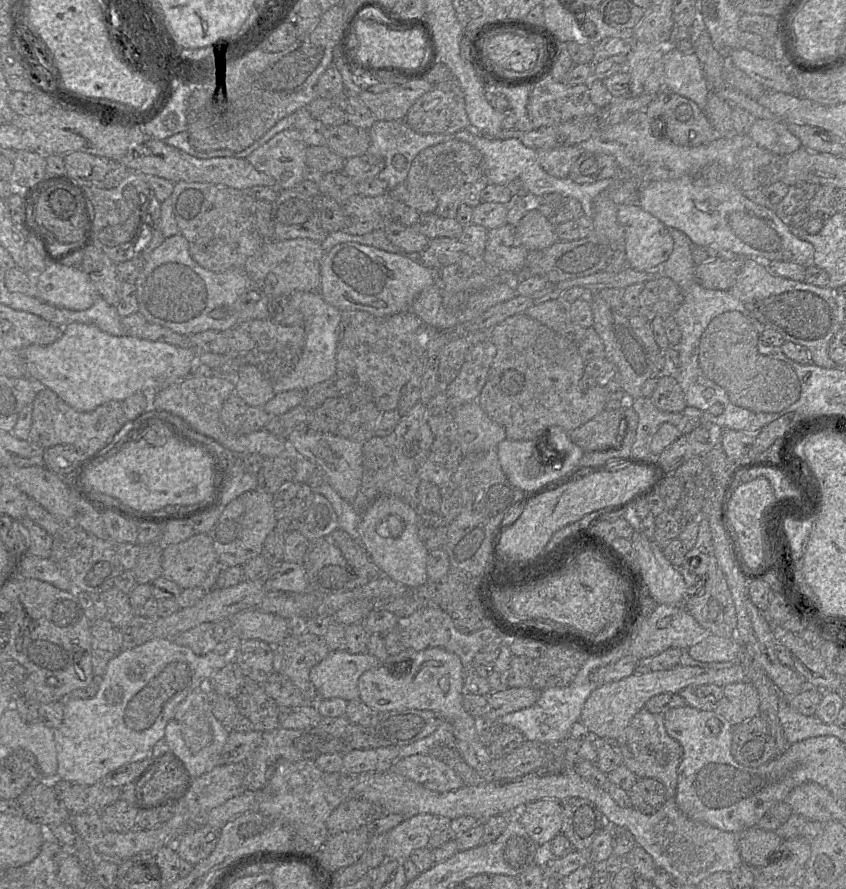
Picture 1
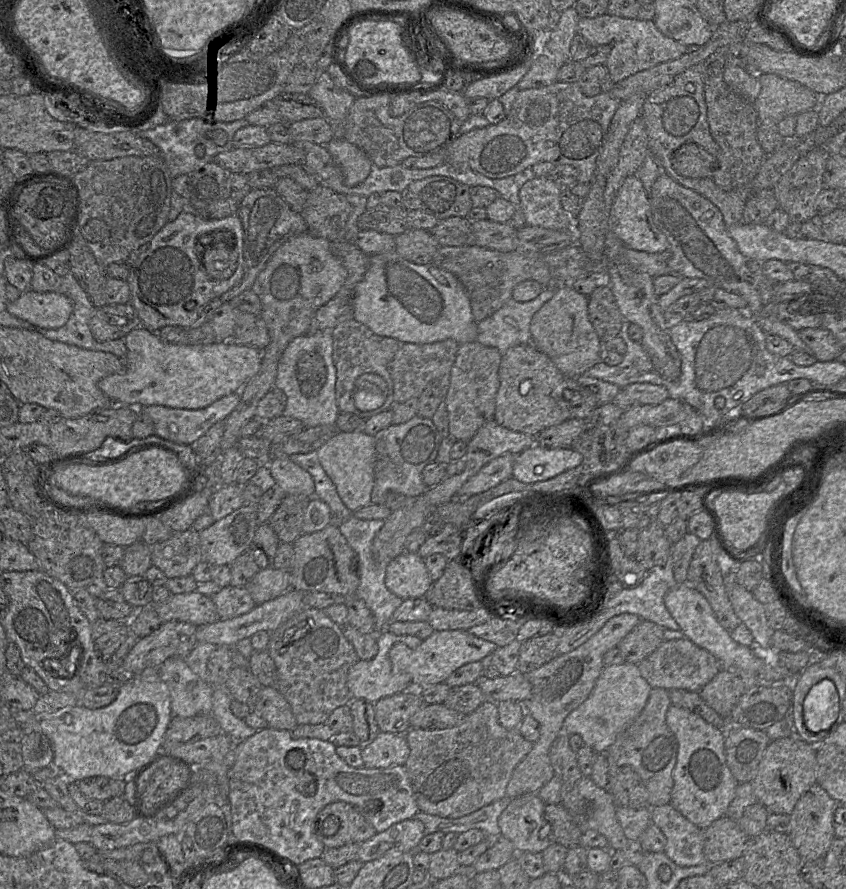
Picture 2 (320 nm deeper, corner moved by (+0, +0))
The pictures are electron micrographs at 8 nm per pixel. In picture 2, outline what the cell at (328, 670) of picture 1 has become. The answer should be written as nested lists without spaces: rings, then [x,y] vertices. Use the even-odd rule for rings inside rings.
[[[388,630],[375,634],[378,644],[376,656],[369,660],[359,659],[350,669],[347,676],[347,685],[354,699],[365,699],[375,703],[381,698],[413,688],[411,677],[407,673],[394,673],[389,660],[389,650],[396,643],[403,643],[409,648],[416,648],[422,640],[416,636],[395,635]]]

